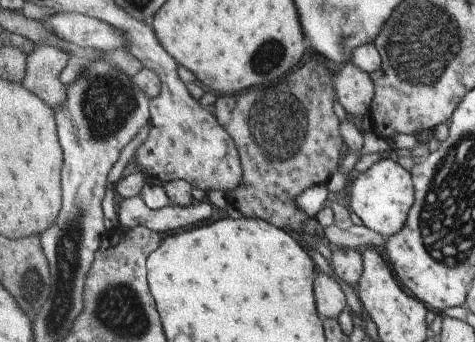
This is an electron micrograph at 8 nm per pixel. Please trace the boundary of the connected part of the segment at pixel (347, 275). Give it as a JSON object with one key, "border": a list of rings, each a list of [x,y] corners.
{"border":[[[332,248],[331,265],[339,279],[351,286],[359,284],[364,271],[363,251],[355,248]]]}

